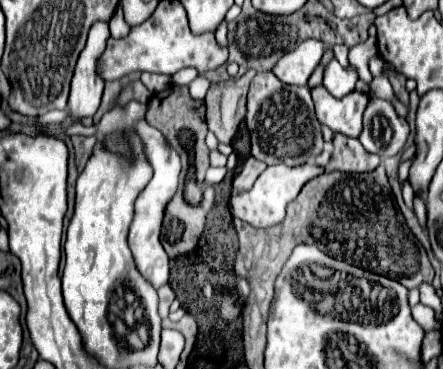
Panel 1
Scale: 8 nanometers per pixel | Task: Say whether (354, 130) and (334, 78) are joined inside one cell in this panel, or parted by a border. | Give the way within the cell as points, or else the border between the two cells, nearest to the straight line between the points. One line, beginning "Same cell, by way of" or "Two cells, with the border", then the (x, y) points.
Two cells, with the border (322, 85), (334, 98), (339, 99), (354, 91)

